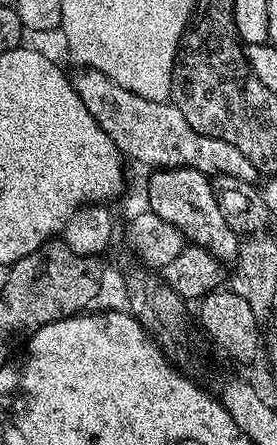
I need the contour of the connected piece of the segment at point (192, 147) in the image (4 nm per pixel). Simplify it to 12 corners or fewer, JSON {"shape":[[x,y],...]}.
{"shape":[[73,73],[88,114],[125,157],[250,182],[259,168],[200,134],[172,102]]}

